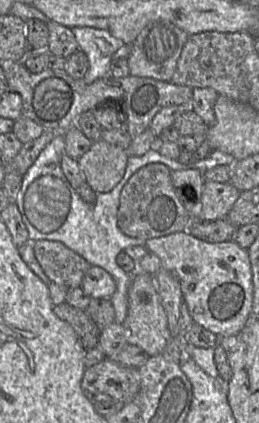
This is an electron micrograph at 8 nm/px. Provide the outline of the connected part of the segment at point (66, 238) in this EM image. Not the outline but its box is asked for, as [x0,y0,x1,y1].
[16,134,236,324]

